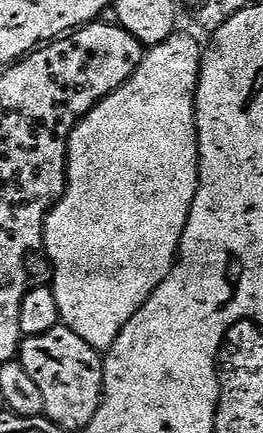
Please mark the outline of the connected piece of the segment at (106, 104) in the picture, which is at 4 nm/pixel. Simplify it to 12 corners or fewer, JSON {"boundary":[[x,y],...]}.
{"boundary":[[172,33],[69,137],[61,324],[107,351],[199,179],[202,42]]}

